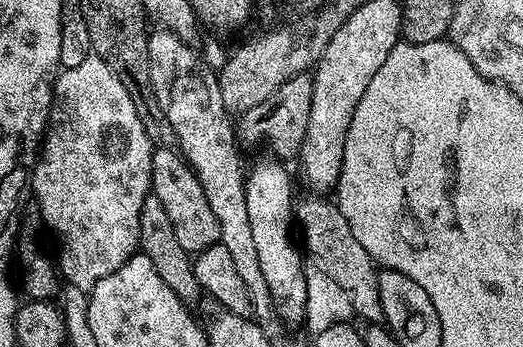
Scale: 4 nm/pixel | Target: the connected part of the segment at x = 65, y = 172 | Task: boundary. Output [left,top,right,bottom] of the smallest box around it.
[29,54,155,293]

